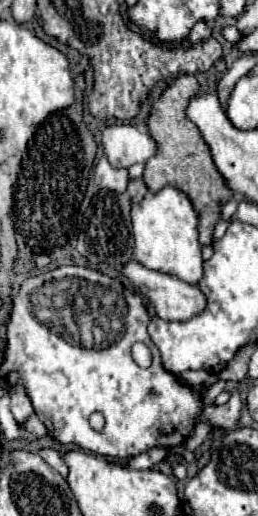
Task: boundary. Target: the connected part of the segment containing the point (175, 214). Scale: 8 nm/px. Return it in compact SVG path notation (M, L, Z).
M165 186L151 196L151 192L131 208L133 220L133 256L139 264L149 270L165 272L185 280L187 284L197 284L203 278L203 258L199 244L199 216L193 208L189 196L175 186Z

